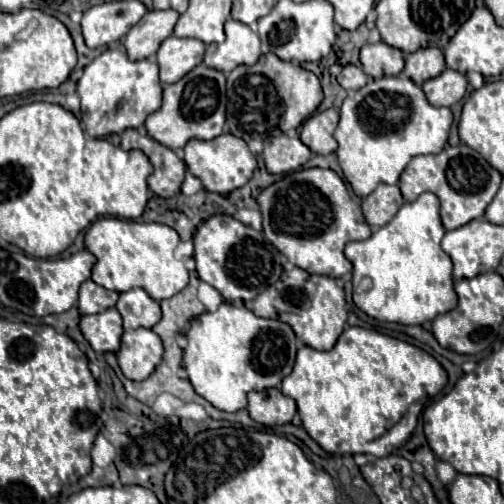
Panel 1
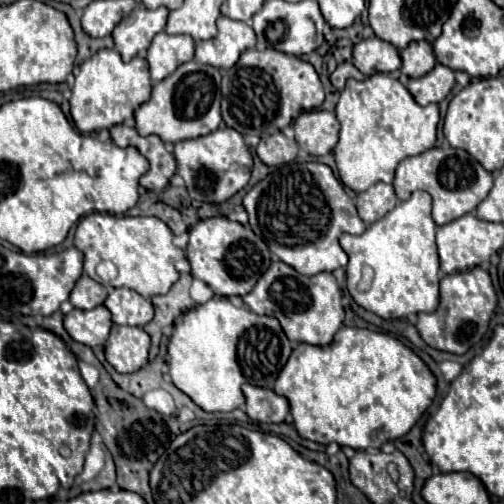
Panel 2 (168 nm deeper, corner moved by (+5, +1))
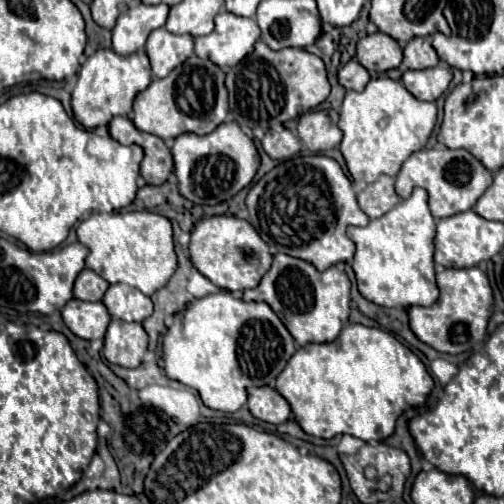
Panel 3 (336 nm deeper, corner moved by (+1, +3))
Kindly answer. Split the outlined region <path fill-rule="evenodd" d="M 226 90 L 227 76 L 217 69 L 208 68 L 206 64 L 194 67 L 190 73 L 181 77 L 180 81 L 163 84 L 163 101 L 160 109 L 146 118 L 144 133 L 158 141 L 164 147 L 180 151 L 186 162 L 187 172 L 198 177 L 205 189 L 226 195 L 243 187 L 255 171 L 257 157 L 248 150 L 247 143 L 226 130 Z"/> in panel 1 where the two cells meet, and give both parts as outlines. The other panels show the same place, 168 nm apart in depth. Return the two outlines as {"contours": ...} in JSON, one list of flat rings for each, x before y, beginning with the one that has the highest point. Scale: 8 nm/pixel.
{"contours":[[[206,64,194,67,180,81,163,84,162,105,146,118,144,133,175,151,183,149,190,139,215,139,226,131,226,90,226,74]],[[227,130,211,140,190,139,181,149,181,155,186,162,187,172,198,177,208,191,222,195,243,187,257,168,257,157,248,150,247,143]]]}

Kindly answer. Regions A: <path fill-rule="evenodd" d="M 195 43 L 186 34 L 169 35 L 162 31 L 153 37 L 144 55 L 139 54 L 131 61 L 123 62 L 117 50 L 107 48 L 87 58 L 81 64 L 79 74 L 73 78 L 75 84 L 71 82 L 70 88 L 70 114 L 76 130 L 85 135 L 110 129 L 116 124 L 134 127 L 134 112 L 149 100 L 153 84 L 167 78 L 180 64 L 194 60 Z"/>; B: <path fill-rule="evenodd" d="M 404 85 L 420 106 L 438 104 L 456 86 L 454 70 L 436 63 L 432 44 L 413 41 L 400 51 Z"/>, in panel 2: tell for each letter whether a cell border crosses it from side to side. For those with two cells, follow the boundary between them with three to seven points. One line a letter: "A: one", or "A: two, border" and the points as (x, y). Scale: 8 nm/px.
A: two, border (144, 55), (148, 65), (150, 80), (153, 83)
B: two, border (436, 63), (423, 75), (418, 77), (406, 76), (404, 78)

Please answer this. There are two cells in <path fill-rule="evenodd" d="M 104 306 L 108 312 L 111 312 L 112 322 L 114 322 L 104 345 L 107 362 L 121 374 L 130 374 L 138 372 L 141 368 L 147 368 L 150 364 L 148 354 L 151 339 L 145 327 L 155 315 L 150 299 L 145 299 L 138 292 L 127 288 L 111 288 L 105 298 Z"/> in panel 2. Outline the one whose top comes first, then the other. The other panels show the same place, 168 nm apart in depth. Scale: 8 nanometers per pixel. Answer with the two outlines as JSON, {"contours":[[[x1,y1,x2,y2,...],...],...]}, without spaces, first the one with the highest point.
{"contours":[[[111,288,104,306,111,312,114,325,145,328,155,315,150,299,145,299,138,292,127,288]],[[112,325,104,345,105,358,121,374,138,372,149,366,150,336,144,327]]]}

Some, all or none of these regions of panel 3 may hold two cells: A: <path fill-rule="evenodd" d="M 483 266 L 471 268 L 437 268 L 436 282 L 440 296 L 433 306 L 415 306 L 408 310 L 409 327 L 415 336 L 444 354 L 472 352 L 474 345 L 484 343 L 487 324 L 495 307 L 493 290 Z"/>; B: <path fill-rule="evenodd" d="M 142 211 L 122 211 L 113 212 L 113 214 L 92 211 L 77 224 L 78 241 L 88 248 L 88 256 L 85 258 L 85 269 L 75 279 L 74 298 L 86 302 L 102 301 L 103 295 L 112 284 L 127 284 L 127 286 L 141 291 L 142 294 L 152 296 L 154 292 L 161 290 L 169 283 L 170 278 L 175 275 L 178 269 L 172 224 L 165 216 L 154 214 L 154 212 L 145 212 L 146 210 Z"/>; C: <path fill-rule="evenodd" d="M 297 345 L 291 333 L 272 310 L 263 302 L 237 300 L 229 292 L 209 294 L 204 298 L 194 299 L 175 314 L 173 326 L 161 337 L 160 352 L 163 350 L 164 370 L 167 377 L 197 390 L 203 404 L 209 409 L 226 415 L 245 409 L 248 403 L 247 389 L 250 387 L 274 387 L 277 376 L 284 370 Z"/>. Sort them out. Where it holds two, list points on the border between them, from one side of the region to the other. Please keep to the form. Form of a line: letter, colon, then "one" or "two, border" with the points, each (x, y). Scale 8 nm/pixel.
A: one
B: two, border (85, 267), (98, 273), (110, 284)
C: one

